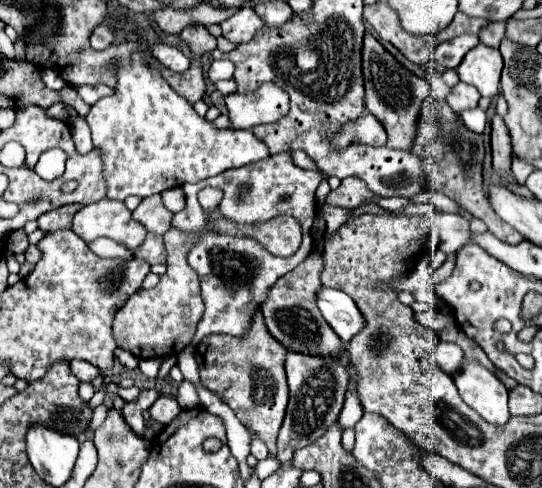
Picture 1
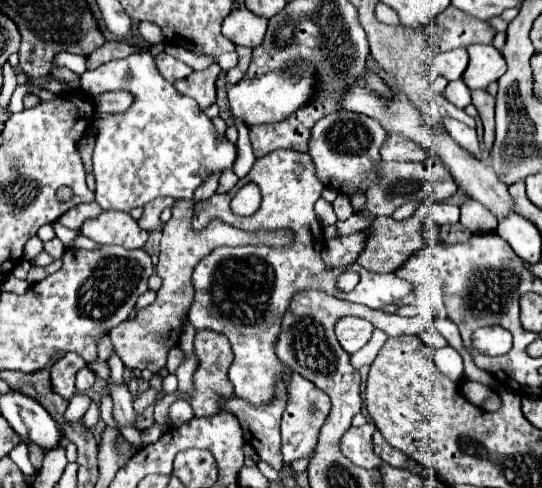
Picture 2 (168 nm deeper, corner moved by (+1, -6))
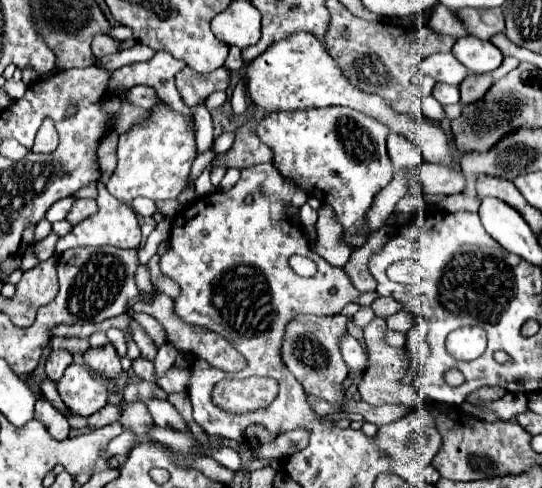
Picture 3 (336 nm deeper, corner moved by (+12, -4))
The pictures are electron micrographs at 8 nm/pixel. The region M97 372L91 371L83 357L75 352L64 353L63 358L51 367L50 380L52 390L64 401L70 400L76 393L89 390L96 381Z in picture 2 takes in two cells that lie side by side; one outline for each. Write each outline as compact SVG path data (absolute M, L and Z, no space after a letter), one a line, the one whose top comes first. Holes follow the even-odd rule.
M75 352L64 353L63 358L51 367L50 380L52 390L64 401L70 400L77 393L76 374L88 364Z
M88 366L79 370L76 374L77 393L84 393L89 390L96 381L97 372L91 371Z

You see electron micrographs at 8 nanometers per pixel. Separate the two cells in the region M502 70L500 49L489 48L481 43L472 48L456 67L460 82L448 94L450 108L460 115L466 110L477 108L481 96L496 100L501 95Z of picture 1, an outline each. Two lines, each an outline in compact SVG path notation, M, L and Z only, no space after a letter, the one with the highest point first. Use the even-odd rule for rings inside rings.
M478 44L456 67L461 82L476 87L477 92L494 100L501 95L503 59L500 49Z
M460 81L451 88L447 103L454 112L457 112L457 115L460 115L466 110L477 108L480 98L480 92L477 92L476 87Z

